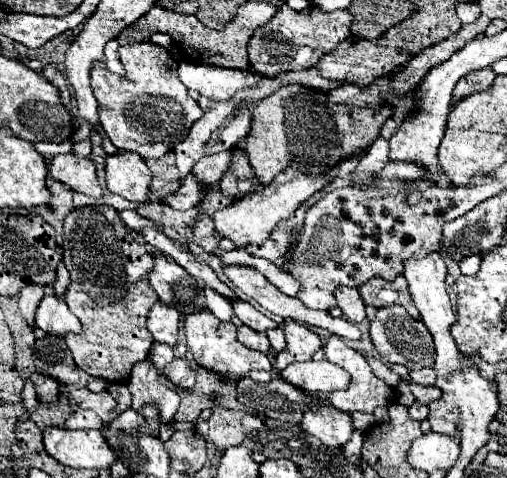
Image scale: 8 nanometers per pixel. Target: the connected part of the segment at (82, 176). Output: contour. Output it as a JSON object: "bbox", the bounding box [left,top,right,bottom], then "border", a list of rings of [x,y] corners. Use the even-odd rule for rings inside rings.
{"bbox":[49,153,101,197],"border":[[[75,153],[57,155],[51,161],[49,175],[77,193],[101,197],[101,187],[95,177],[95,163],[89,157],[77,157]]]}

